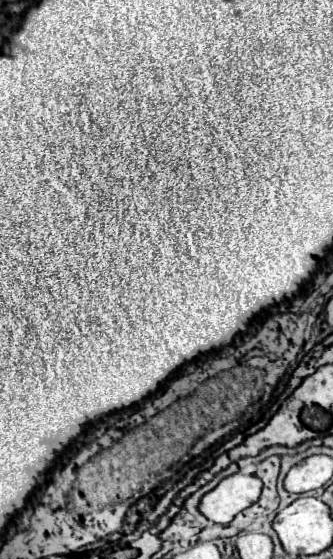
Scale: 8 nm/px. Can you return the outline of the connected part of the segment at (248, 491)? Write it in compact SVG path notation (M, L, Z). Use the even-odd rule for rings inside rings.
M234 474L224 478L212 492L208 492L200 502L200 512L210 522L216 524L230 524L236 514L258 502L264 484L258 476L248 474Z

